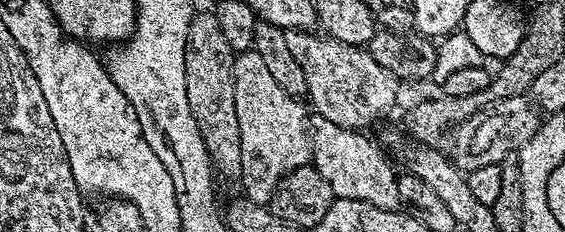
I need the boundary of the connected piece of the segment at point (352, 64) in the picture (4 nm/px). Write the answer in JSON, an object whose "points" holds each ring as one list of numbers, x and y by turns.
{"points":[[291,30,286,36,292,56,296,56,300,68,304,68,304,77,308,80,308,102,312,110,314,105,313,113,324,120,332,120,332,124,340,124,340,128,357,131,366,128,362,126,372,125,381,114,388,113,398,98,399,79,392,72,388,72,388,68,380,68,380,64,372,60,369,49,349,46,335,38,314,33,310,30]]}

